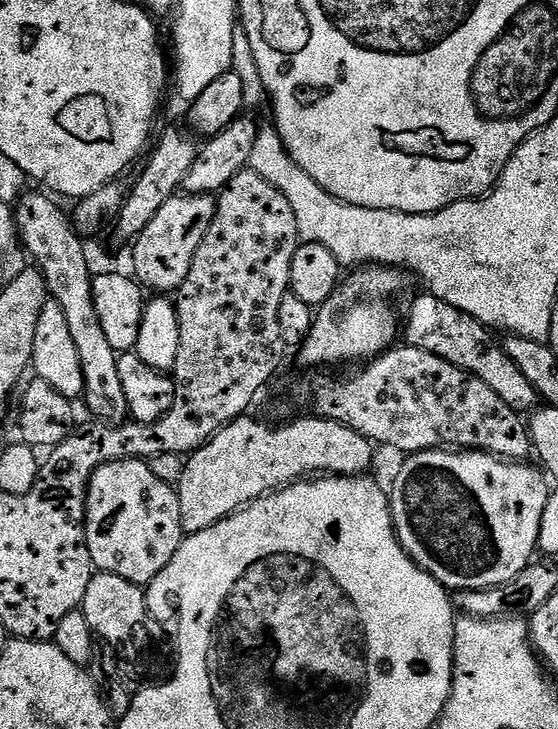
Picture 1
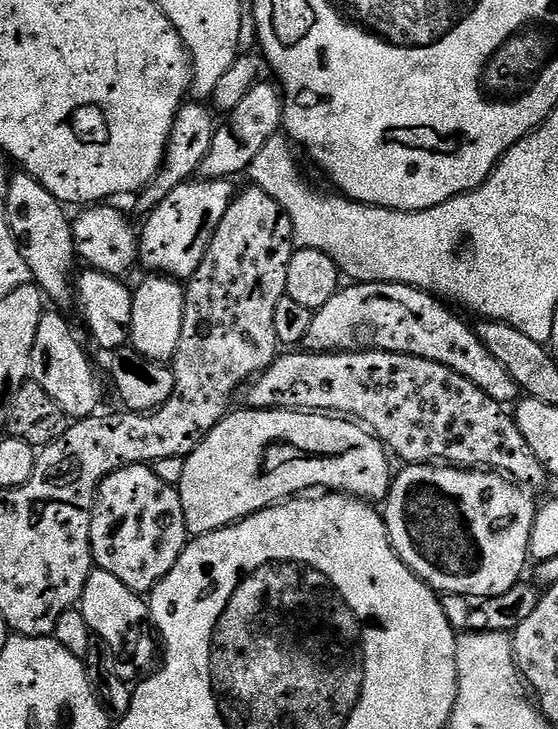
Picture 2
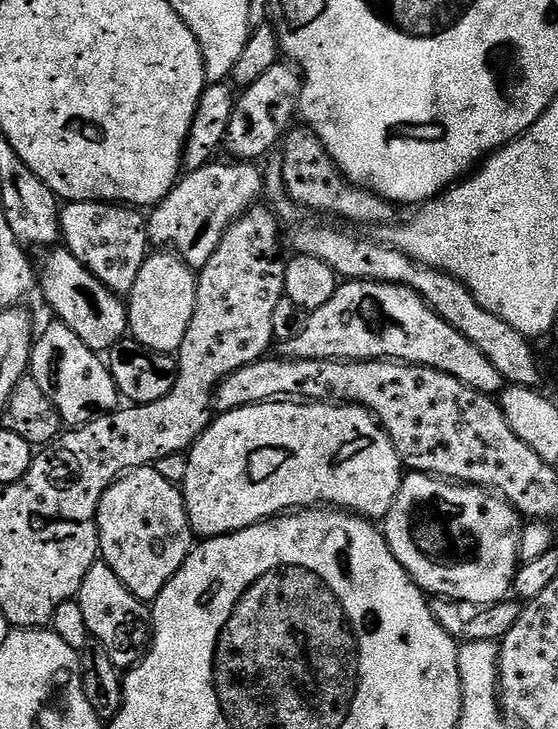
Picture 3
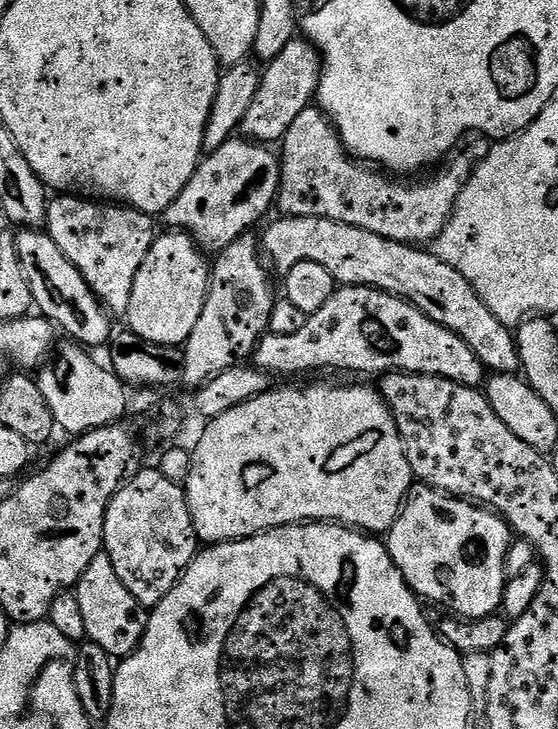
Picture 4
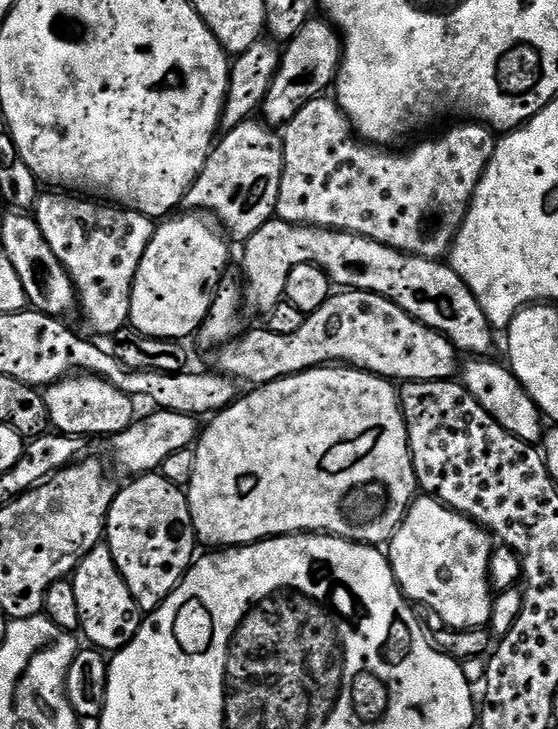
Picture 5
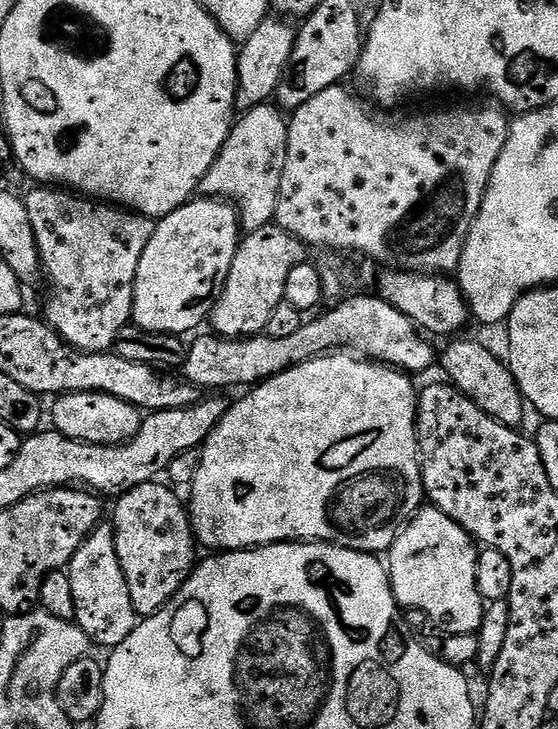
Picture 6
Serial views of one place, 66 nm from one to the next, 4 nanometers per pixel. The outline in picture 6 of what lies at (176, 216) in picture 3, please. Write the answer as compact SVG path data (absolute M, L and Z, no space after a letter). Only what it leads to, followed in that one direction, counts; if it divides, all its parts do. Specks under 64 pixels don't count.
M275 103L259 104L243 113L233 123L232 132L220 151L220 157L206 170L198 192L204 198L227 198L234 202L240 218L240 227L245 233L262 230L262 226L273 223L278 206L278 186L282 182L282 170L286 170L286 150L288 149L289 117Z

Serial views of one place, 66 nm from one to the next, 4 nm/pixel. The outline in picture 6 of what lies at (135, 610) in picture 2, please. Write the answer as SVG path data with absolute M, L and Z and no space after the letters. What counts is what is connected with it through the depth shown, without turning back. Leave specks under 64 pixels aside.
M97 526L74 554L66 569L70 587L74 590L75 623L80 625L85 637L105 650L117 648L136 629L138 617L126 586L126 574L118 562L118 550L111 527Z

